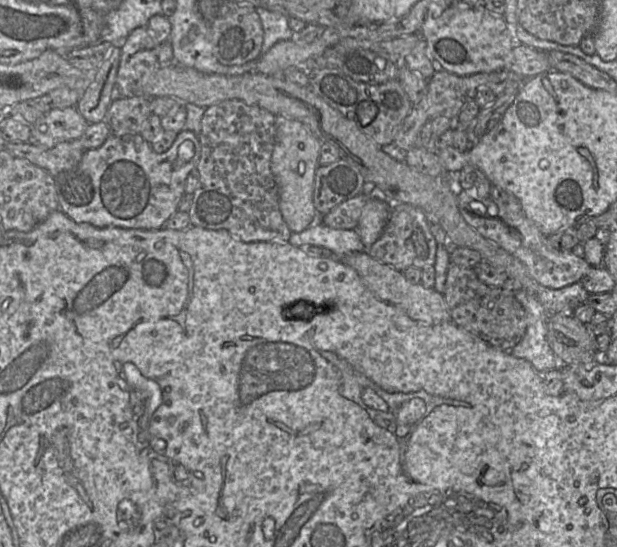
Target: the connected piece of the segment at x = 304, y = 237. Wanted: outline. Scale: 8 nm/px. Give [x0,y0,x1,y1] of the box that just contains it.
[288,220,365,255]

